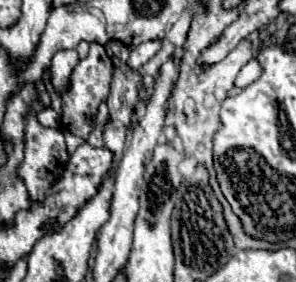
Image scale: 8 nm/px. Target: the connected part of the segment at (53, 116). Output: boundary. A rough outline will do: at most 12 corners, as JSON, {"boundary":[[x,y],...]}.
{"boundary":[[52,108],[38,114],[40,124],[60,128],[58,116]]}

